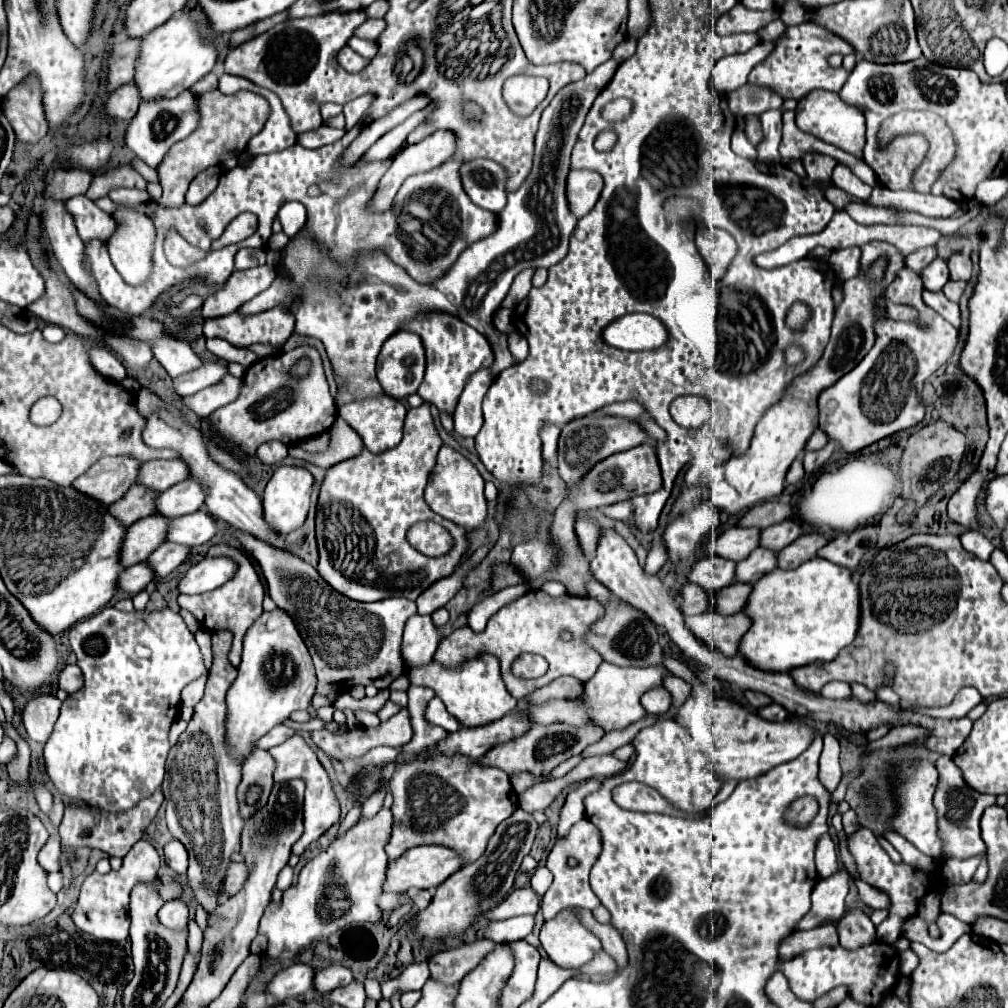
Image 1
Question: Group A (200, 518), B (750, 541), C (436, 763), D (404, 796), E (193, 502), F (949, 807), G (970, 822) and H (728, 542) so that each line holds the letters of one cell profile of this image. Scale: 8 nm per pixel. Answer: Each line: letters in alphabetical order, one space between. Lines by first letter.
A
B H
C D
E
F G

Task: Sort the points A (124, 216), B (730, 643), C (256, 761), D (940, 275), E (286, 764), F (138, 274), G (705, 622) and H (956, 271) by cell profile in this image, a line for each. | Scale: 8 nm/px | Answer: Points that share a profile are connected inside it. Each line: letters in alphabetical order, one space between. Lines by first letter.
A F
B G
C
D
E
H

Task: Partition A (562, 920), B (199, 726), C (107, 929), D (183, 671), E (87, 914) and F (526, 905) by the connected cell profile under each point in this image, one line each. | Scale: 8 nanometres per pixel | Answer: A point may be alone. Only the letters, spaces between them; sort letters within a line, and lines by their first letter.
A
B
C E
D
F

